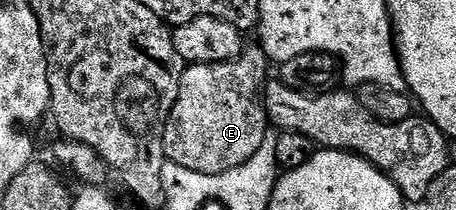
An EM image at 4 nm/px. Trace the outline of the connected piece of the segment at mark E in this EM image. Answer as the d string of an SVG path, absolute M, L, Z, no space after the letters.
M244 46L243 53L236 59L224 63L193 63L184 70L177 101L165 125L166 162L181 165L181 169L189 169L193 173L220 175L245 165L245 161L249 161L249 157L268 142L269 120L261 92L268 78L266 67L269 67L269 60L262 46L254 46Z

